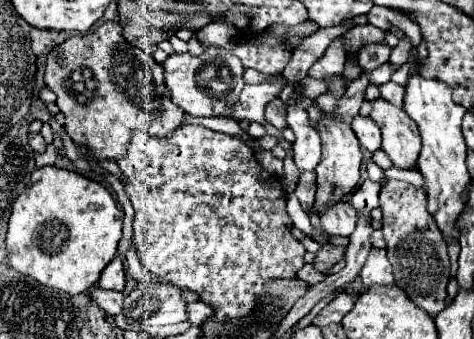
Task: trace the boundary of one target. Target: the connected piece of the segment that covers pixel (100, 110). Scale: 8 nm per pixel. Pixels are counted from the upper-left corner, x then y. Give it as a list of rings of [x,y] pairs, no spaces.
[[[107,20],[95,32],[75,34],[51,48],[45,64],[45,84],[57,94],[57,106],[65,114],[65,130],[77,144],[91,146],[91,152],[99,160],[117,160],[125,154],[125,146],[133,130],[145,130],[153,136],[171,134],[183,118],[183,110],[173,104],[165,82],[163,68],[155,58],[137,46],[125,42],[121,34],[121,22]]]

